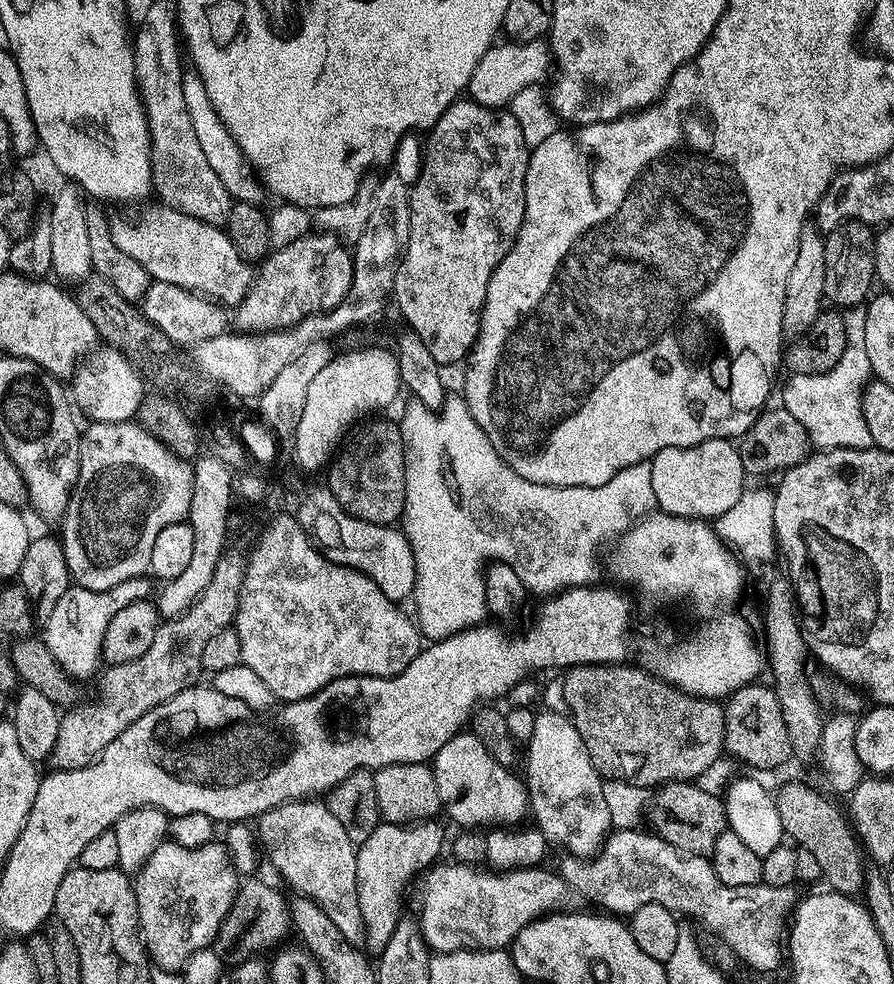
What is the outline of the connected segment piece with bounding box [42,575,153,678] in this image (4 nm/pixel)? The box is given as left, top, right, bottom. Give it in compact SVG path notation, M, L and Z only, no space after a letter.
M142 575L126 578L126 582L118 582L118 586L110 590L86 590L79 586L70 586L66 594L58 598L58 606L54 606L54 610L50 610L43 621L42 639L50 654L73 678L95 677L102 664L102 638L106 634L106 626L110 626L110 618L114 618L118 610L130 606L130 602L149 599L153 595L151 583L153 581L147 575Z

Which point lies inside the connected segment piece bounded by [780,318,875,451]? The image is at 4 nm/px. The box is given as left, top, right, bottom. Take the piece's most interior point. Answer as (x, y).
(828, 405)

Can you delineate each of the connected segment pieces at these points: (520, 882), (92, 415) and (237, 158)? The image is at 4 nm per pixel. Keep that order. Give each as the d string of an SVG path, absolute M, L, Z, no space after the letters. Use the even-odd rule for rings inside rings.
M437 863L427 869L419 881L421 882L419 931L424 936L429 949L436 954L465 950L489 952L495 948L507 949L526 925L540 916L563 909L564 899L570 896L566 881L555 871L547 872L544 866L493 870L491 867L475 864L444 863Z
M113 350L106 352L105 356L95 357L96 364L90 365L89 368L81 367L71 377L70 396L75 407L79 411L81 408L89 416L87 418L89 421L102 424L123 424L135 417L145 398L146 384L140 372L122 353Z
M195 74L184 76L184 93L186 94L186 110L190 110L190 122L194 122L194 135L198 137L198 146L202 146L202 154L206 154L206 162L210 162L210 170L218 174L218 182L226 186L228 195L233 201L241 204L263 205L266 188L257 176L252 163L244 157L238 142L234 142L230 130L226 130L218 110L214 110L210 102L210 94L206 94L206 86L200 81L199 76Z

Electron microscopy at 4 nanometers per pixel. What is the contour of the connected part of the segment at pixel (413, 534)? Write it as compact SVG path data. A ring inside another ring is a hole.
M449 395L444 401L441 414L435 414L431 409L415 402L409 403L409 405L409 408L404 412L404 417L399 417L398 420L400 433L404 435L405 447L410 453L406 460L406 471L404 474L406 478L406 498L404 499L402 531L407 536L414 550L416 562L414 605L416 604L416 612L420 615L418 628L429 641L444 640L446 637L464 632L468 628L477 627L483 621L480 619L483 618L484 611L486 611L483 573L486 562L501 560L510 566L514 566L518 578L522 578L525 589L529 593L544 592L543 594L555 594L563 592L566 588L582 588L591 585L595 581L592 579L596 576L596 552L602 551L611 540L614 540L614 542L619 541L633 525L639 524L645 516L649 515L656 508L656 499L652 489L651 463L645 462L635 464L629 468L623 468L621 472L614 474L614 478L610 478L610 482L606 482L602 486L594 486L593 488L587 488L586 486L555 488L549 484L539 484L538 482L524 480L502 459L498 454L498 450L494 450L490 438L478 426L478 422L474 422L474 418L470 414L468 404L465 402L463 395Z

